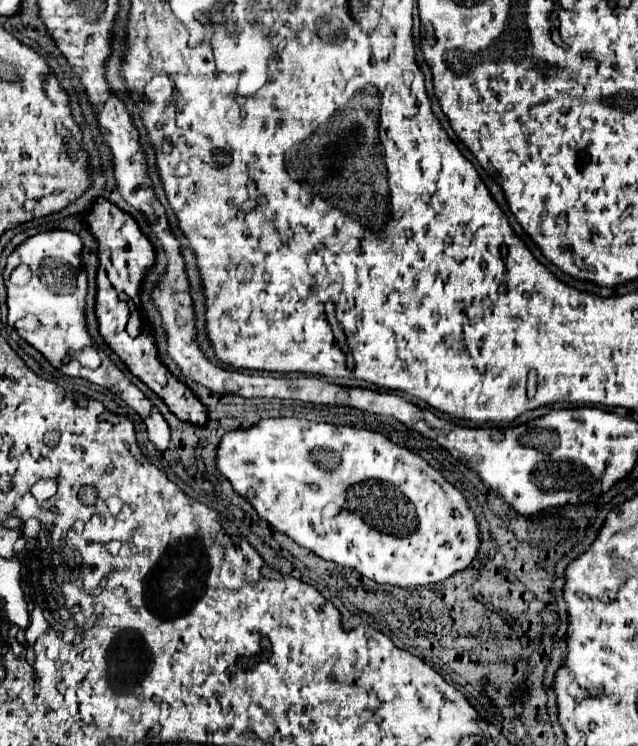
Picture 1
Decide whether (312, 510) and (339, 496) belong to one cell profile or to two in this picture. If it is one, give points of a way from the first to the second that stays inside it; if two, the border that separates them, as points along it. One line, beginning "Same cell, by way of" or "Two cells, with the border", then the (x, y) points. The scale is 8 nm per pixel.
Same cell, by way of (310, 504)

